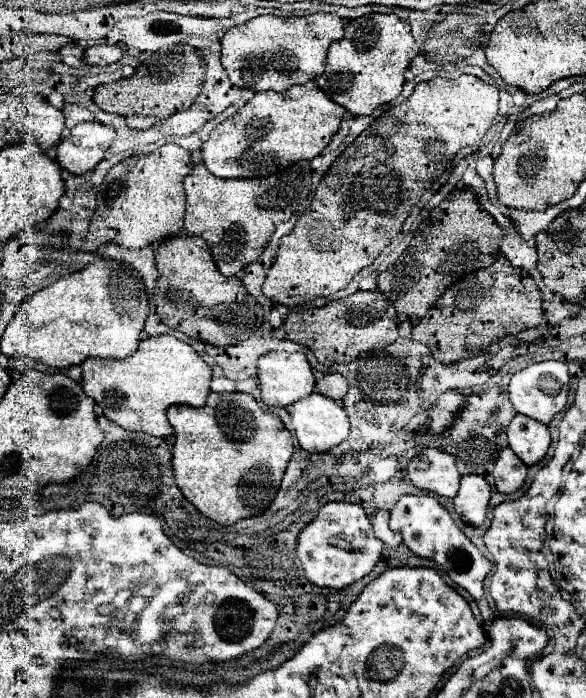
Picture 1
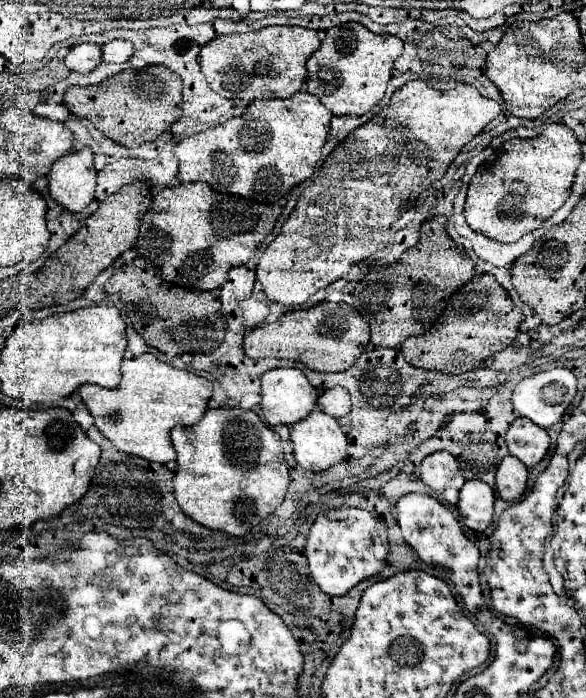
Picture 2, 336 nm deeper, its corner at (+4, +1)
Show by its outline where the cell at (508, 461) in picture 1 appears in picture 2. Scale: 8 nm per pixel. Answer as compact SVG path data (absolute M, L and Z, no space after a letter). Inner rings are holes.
M506 456L496 470L496 492L506 502L516 502L526 490L528 470L526 466L514 458Z

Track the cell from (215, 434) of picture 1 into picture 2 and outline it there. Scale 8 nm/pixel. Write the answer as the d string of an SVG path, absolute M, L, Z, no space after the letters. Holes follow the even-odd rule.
M210 408L198 424L188 428L176 426L172 430L172 444L178 452L178 470L174 472L174 496L182 512L194 522L210 530L244 536L252 526L262 522L284 502L290 480L280 436L264 426L264 422L254 412L244 412L240 408Z

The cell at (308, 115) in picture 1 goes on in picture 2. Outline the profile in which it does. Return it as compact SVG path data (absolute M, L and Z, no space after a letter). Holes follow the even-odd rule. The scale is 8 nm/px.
M308 92L286 100L254 100L242 116L176 144L180 182L206 182L212 190L262 204L280 202L294 186L314 174L326 142L332 112Z

